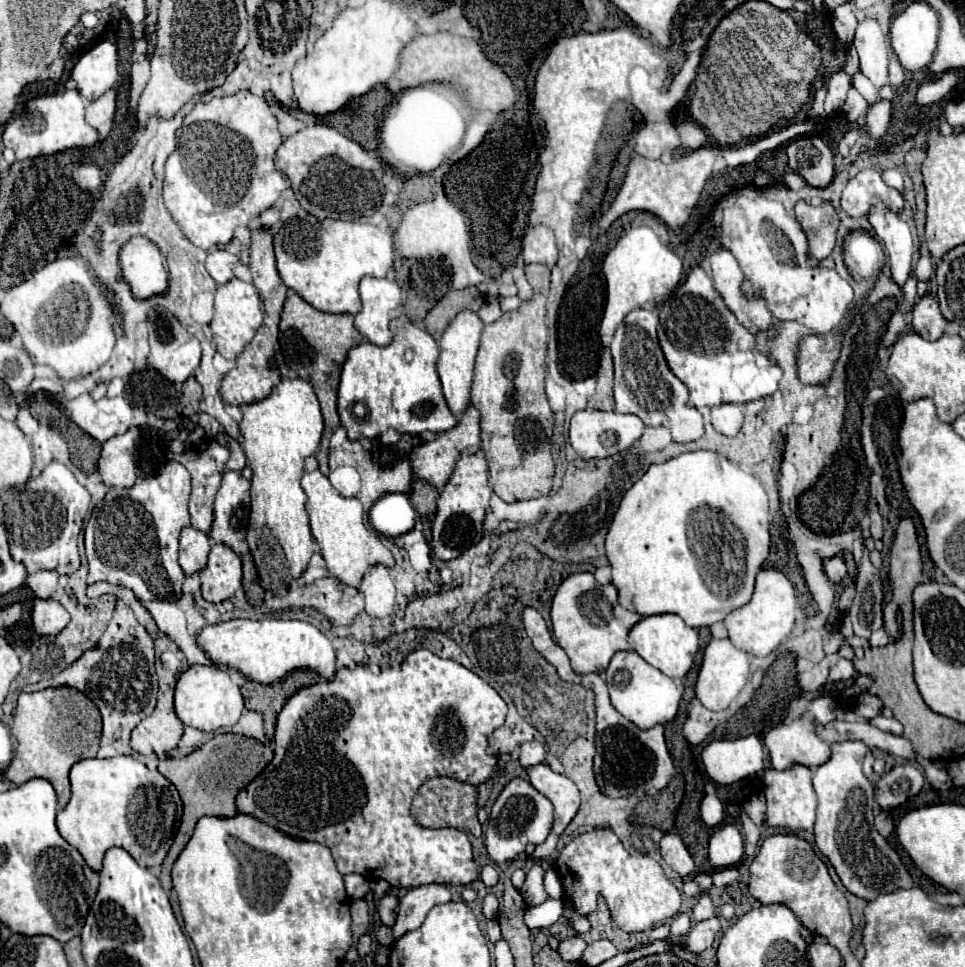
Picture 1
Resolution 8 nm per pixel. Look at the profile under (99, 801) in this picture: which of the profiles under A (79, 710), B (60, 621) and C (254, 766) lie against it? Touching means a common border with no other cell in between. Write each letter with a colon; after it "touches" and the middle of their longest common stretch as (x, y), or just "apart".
A: touches (69, 779)
B: apart
C: touches (173, 786)

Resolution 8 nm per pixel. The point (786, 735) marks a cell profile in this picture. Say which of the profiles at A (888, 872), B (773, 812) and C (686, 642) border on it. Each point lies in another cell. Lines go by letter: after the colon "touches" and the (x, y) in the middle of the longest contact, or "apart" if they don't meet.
A: touches (827, 759)
B: touches (791, 766)
C: apart

